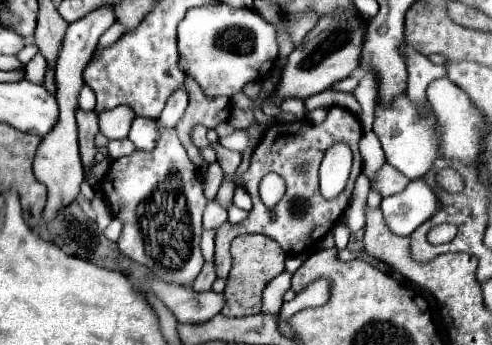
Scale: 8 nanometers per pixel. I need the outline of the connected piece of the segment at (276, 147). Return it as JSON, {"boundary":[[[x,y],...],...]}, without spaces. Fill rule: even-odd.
{"boundary":[[[331,107],[327,111],[325,121],[319,123],[319,125],[309,123],[309,121],[291,121],[291,123],[273,123],[273,125],[267,127],[259,147],[255,149],[255,153],[251,157],[249,169],[243,173],[243,187],[247,189],[247,193],[253,199],[253,209],[249,213],[249,219],[239,223],[239,225],[233,225],[233,223],[225,225],[223,223],[221,227],[217,227],[217,237],[215,237],[217,277],[229,275],[229,271],[223,271],[223,269],[231,267],[229,245],[239,235],[263,233],[267,237],[273,237],[281,245],[281,249],[285,253],[293,255],[293,253],[301,253],[307,247],[311,247],[315,241],[319,241],[339,221],[339,217],[343,215],[343,211],[345,211],[345,207],[349,203],[355,179],[361,173],[359,139],[361,139],[363,131],[361,131],[359,119],[357,121],[355,119],[357,117],[351,111],[347,111],[343,107]],[[339,141],[347,143],[351,147],[351,151],[353,151],[353,169],[351,169],[351,177],[349,177],[349,183],[347,183],[345,191],[337,199],[327,201],[319,193],[317,171],[319,171],[319,165],[321,165],[321,159],[323,159],[325,151],[333,143],[339,143]],[[303,163],[307,163],[307,165],[303,165]],[[271,171],[279,173],[285,179],[285,183],[287,183],[287,191],[285,191],[283,199],[279,201],[279,205],[275,207],[275,217],[271,217],[271,211],[261,203],[259,193],[257,193],[261,177],[265,177]],[[309,239],[311,239],[311,245],[309,245]]]}

